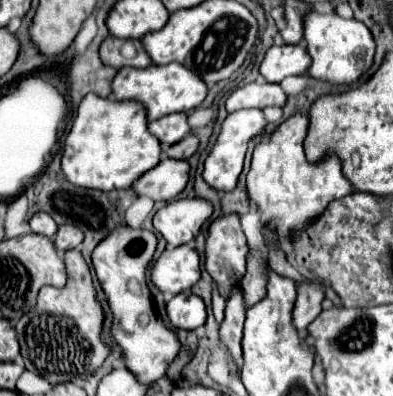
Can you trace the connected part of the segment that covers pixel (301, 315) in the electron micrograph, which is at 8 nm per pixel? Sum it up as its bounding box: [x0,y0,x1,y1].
[293,284,323,334]

